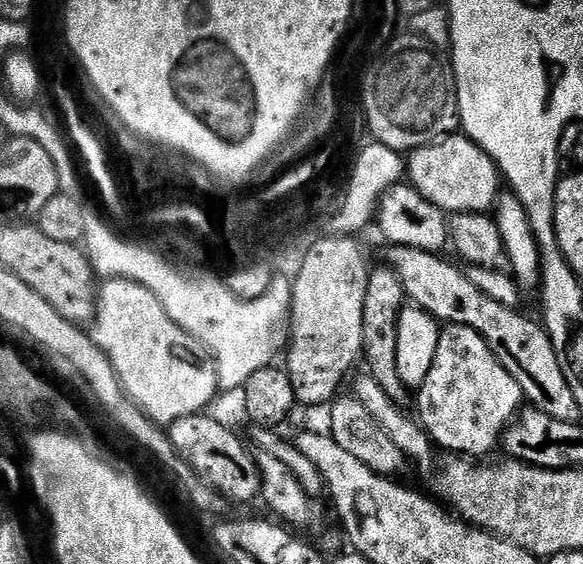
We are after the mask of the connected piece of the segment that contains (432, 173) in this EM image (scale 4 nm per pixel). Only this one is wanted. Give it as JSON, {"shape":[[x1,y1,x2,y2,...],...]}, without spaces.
{"shape":[[459,132,448,134,430,146,410,151,405,174,410,185,421,192,429,204,441,208,448,216,461,212,485,214,494,211,501,197,499,167,472,138]]}

